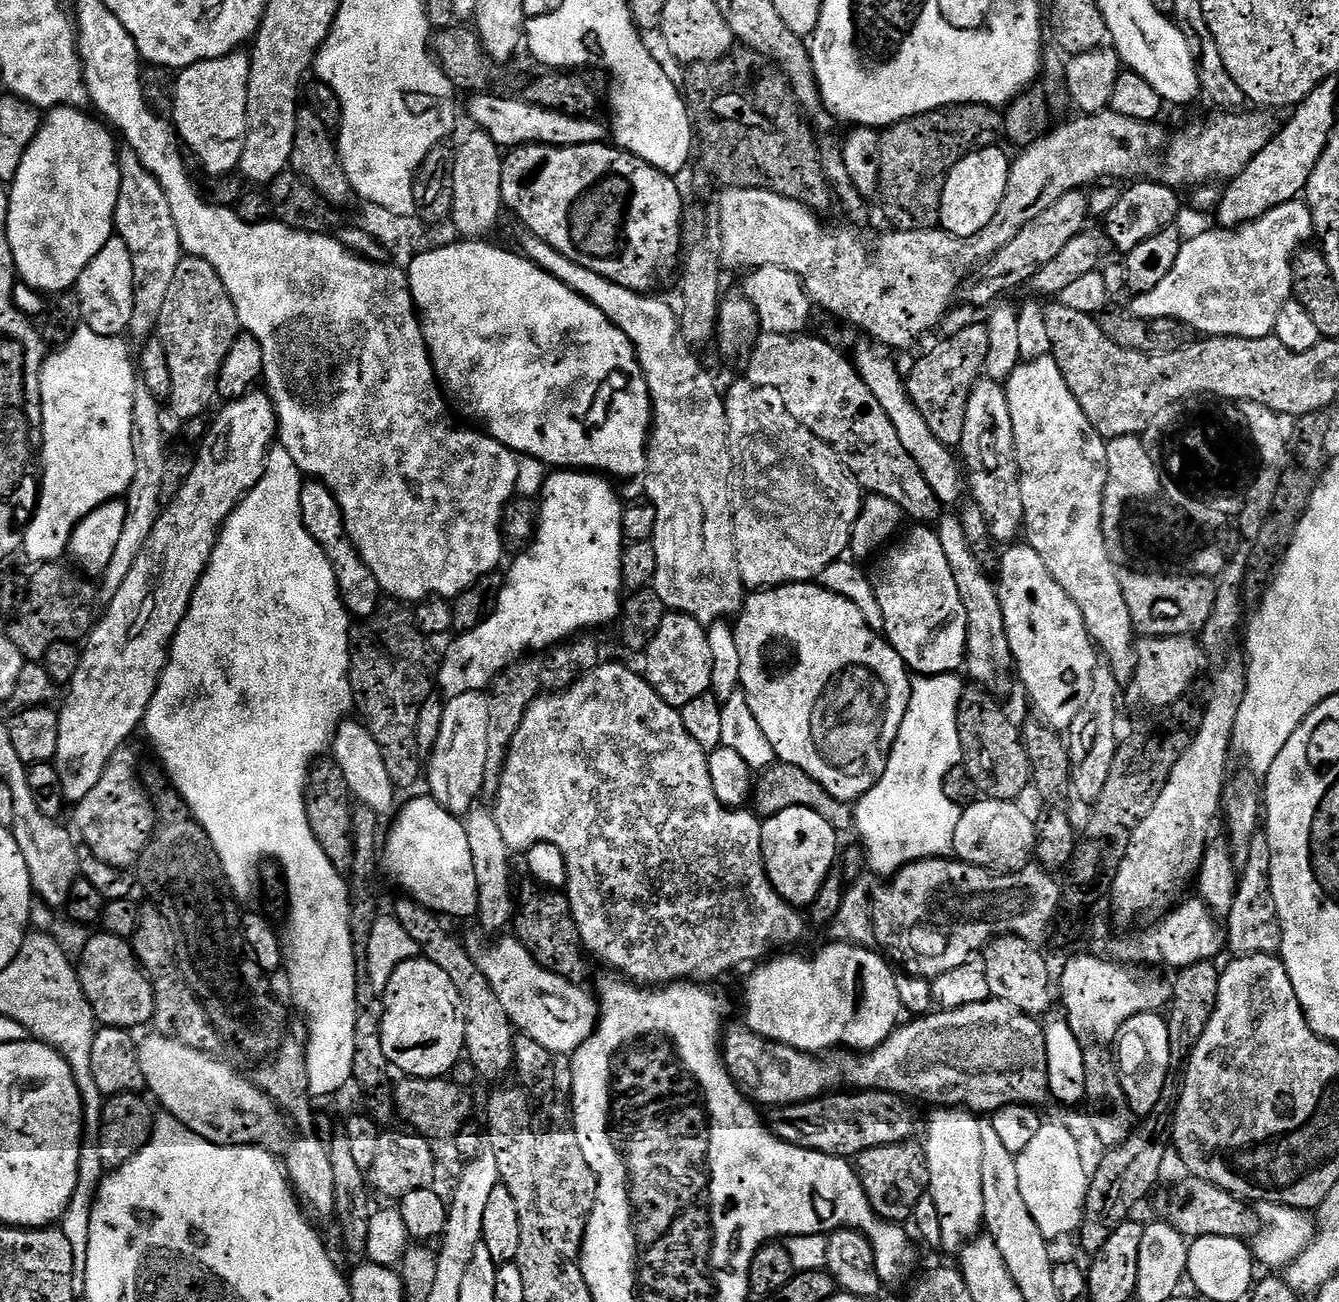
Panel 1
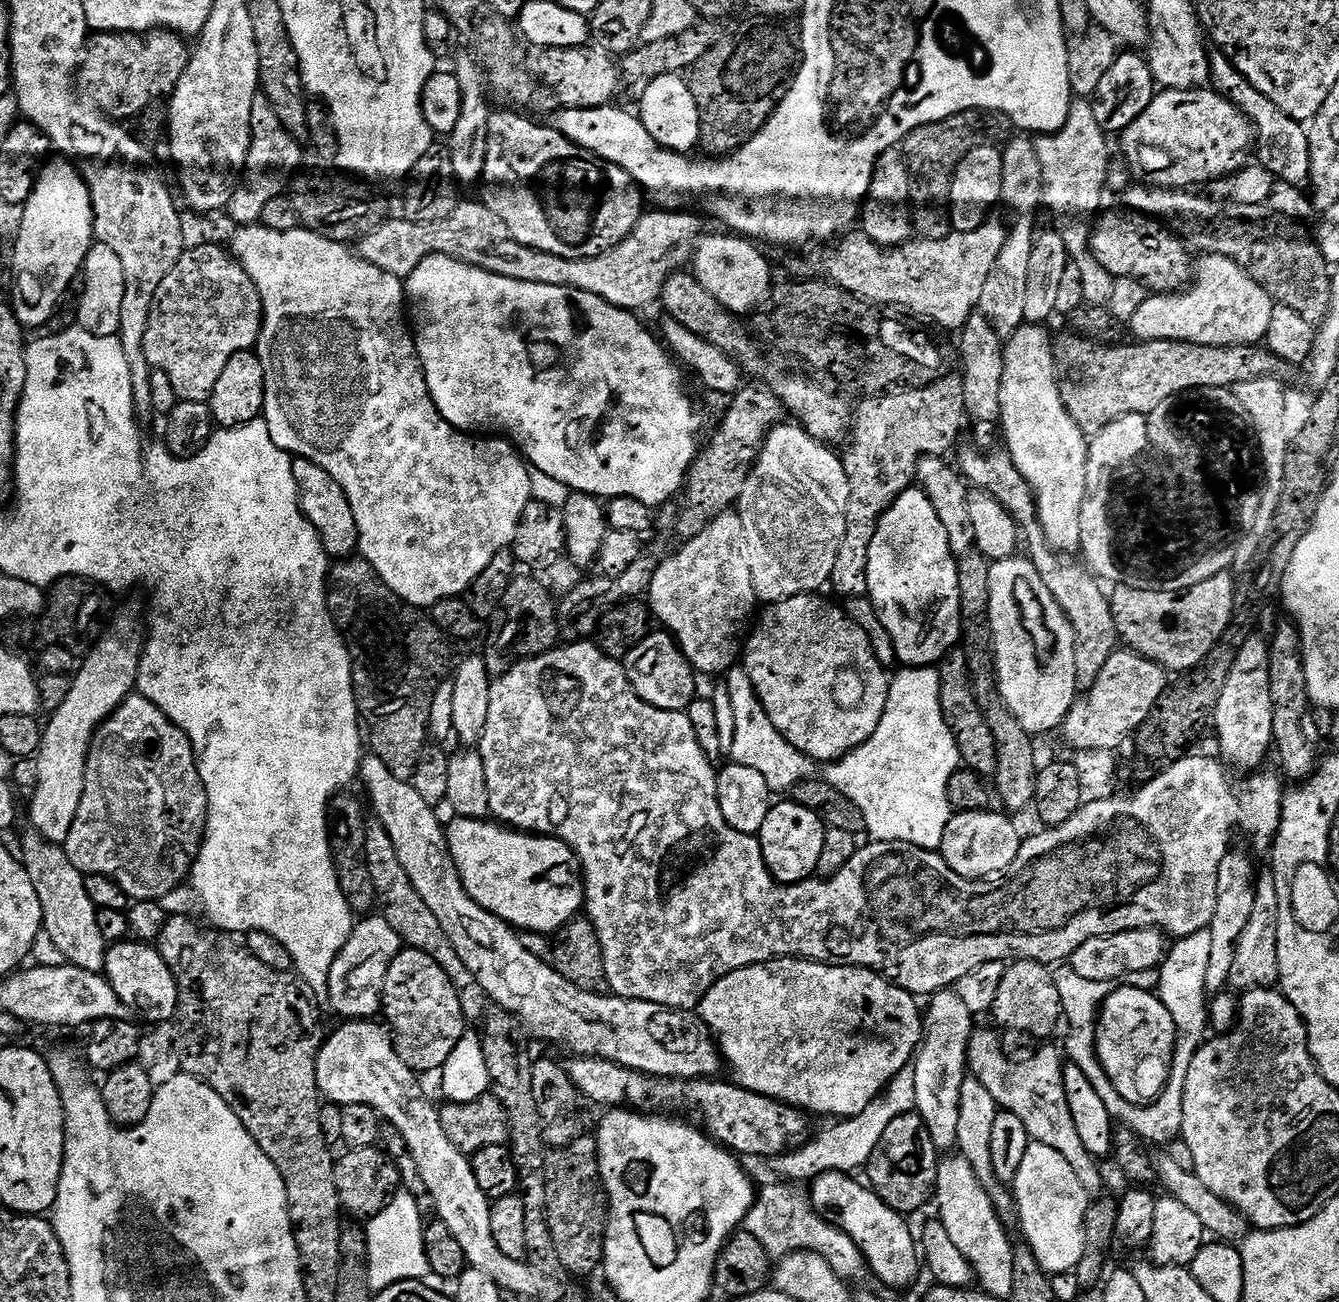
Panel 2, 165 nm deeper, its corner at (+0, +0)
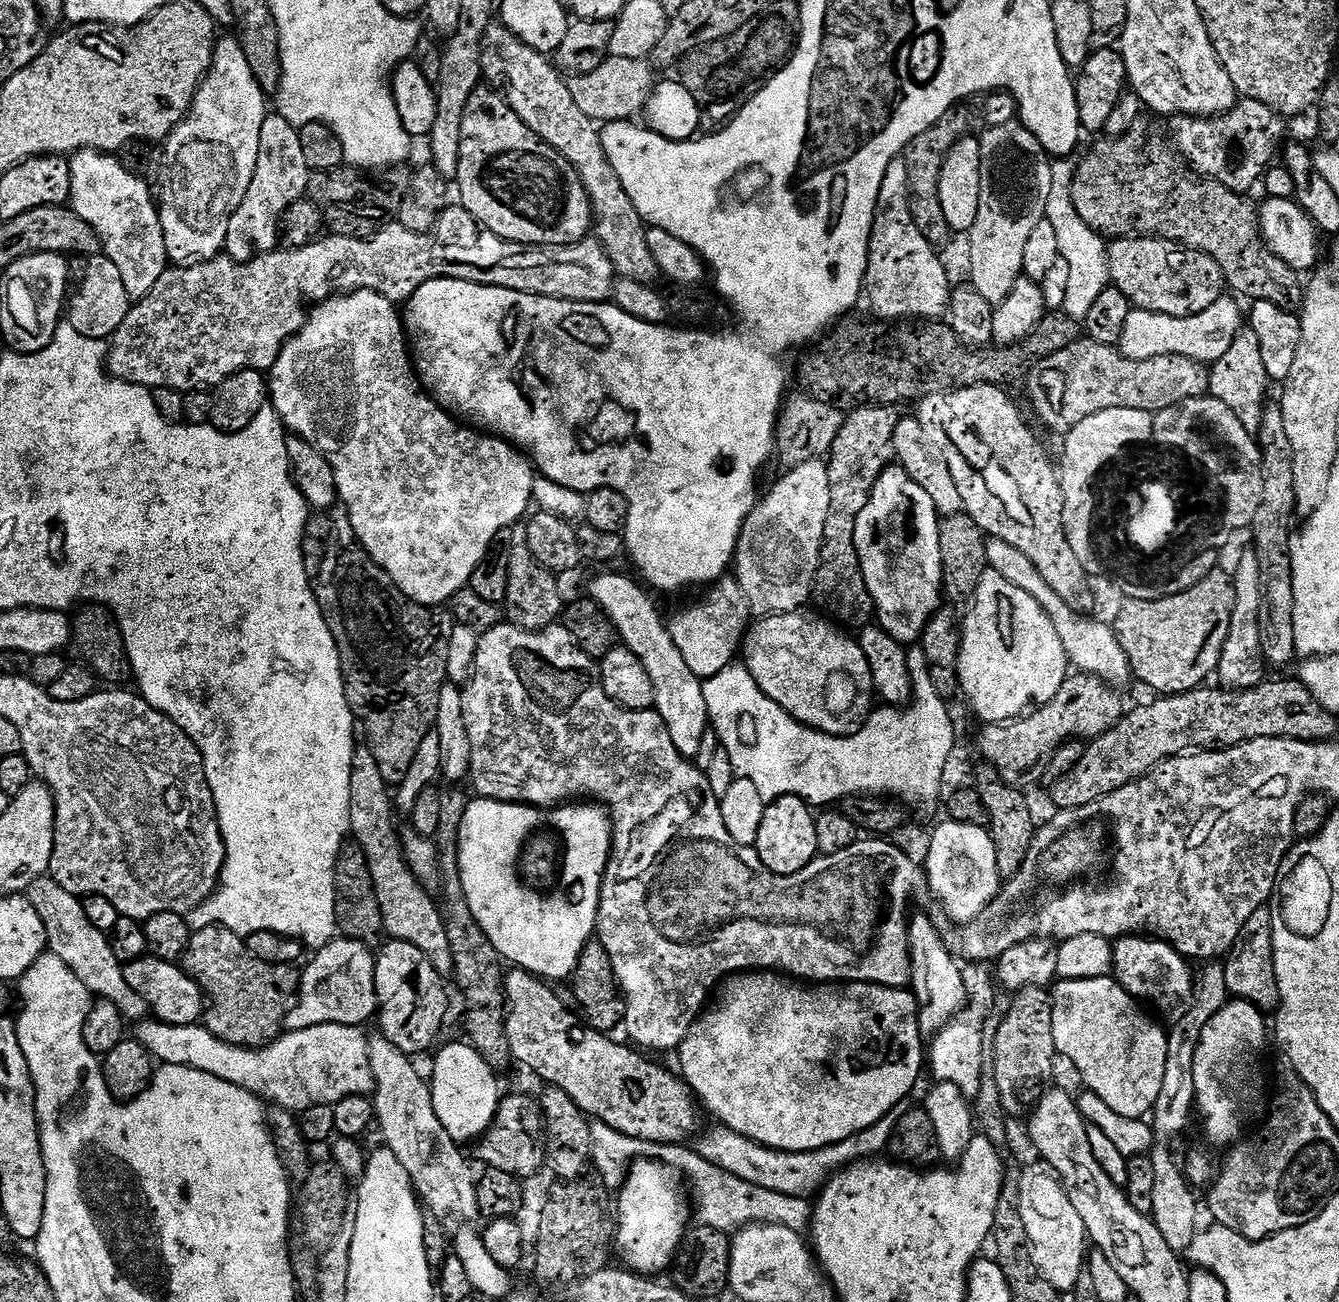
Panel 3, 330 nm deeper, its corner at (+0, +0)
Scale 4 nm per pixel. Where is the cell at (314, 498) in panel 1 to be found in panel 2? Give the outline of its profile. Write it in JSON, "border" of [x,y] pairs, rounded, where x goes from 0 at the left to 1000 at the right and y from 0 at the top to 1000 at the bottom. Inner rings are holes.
{"border":[[[219,353],[218,360],[224,391],[232,404],[235,404],[243,426],[249,431],[265,428],[269,419],[267,404],[264,401],[264,392],[261,392],[261,386],[255,373],[252,373],[252,370],[249,370],[249,367],[246,367],[240,358],[231,353]]]}

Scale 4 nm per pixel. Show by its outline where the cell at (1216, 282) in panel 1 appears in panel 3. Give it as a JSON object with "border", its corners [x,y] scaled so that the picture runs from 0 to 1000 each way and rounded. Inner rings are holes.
{"border":[[[914,226],[910,232],[907,232],[907,235],[891,243],[869,243],[864,240],[847,238],[844,244],[841,244],[841,253],[838,253],[836,269],[845,276],[882,273],[894,276],[897,281],[904,281],[910,275],[913,275],[913,272],[916,272],[916,269],[919,269],[919,266],[922,266],[922,260],[930,251],[930,240],[929,243],[926,240],[922,232],[919,227]]]}

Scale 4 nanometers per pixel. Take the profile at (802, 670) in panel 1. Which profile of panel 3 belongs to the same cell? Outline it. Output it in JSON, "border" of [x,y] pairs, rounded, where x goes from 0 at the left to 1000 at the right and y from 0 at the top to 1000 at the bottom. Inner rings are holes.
{"border":[[[609,469],[583,470],[580,473],[565,475],[556,486],[554,509],[560,515],[565,527],[587,548],[590,548],[603,559],[610,559],[622,565],[637,565],[652,546],[651,518],[642,494],[633,485],[628,484],[621,475]]]}

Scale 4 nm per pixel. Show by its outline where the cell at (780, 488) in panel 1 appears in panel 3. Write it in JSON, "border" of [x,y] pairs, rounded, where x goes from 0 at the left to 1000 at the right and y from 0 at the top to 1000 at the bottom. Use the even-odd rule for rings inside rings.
{"border":[[[615,353],[599,355],[594,359],[589,359],[588,363],[574,376],[568,380],[565,385],[565,388],[560,392],[557,401],[553,408],[553,415],[550,417],[550,429],[548,431],[548,442],[554,450],[554,456],[557,459],[559,465],[562,466],[562,474],[570,475],[571,473],[580,473],[583,470],[593,470],[601,466],[600,463],[606,461],[606,452],[609,448],[609,439],[612,437],[612,426],[615,419],[615,408],[617,407],[617,398],[618,397],[618,389],[620,389],[620,364],[618,357]]]}

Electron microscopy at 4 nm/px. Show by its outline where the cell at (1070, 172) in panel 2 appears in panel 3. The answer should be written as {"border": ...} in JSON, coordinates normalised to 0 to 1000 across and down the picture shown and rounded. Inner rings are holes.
{"border":[[[798,121],[786,123],[786,139],[784,140],[784,155],[781,155],[781,168],[787,174],[790,183],[792,198],[796,199],[799,204],[799,215],[796,219],[796,230],[793,239],[799,244],[809,247],[817,235],[817,231],[823,223],[829,220],[827,213],[827,187],[825,182],[811,174],[802,161],[801,151],[801,137],[804,133],[804,126]]]}

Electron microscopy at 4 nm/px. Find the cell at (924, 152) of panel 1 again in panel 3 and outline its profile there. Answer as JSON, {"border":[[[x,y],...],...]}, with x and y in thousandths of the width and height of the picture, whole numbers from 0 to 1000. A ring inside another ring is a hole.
{"border":[[[724,75],[717,78],[695,100],[689,100],[686,106],[683,106],[674,118],[677,124],[677,131],[680,133],[680,164],[683,164],[683,174],[686,174],[689,183],[695,186],[695,189],[700,192],[705,192],[708,184],[712,181],[709,171],[706,171],[706,164],[704,161],[704,152],[701,152],[701,137],[704,137],[704,124],[706,124],[706,118],[712,113],[719,104],[731,105],[739,98],[738,80],[735,75]]]}

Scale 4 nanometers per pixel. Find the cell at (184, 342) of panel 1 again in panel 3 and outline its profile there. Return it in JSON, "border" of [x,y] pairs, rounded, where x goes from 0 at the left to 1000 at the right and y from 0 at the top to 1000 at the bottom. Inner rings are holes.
{"border":[[[335,158],[332,160],[331,164],[329,166],[329,170],[326,171],[325,175],[323,175],[322,178],[307,178],[300,174],[297,171],[294,171],[277,183],[263,184],[260,181],[253,182],[250,180],[245,180],[241,183],[234,184],[232,187],[229,187],[225,190],[212,189],[205,194],[199,194],[198,197],[190,198],[186,203],[178,203],[173,200],[170,196],[165,195],[158,200],[154,200],[153,203],[126,205],[125,208],[121,210],[121,214],[118,214],[118,217],[115,217],[115,223],[112,223],[112,226],[109,226],[109,229],[101,231],[101,233],[96,236],[91,250],[88,250],[87,256],[82,259],[79,282],[81,289],[85,290],[86,292],[93,292],[95,295],[102,295],[111,300],[115,298],[129,298],[137,302],[143,301],[146,298],[158,300],[169,290],[181,286],[184,283],[188,283],[190,286],[199,286],[205,281],[208,272],[212,267],[212,263],[214,263],[217,258],[223,257],[224,250],[226,249],[229,245],[227,233],[229,233],[229,230],[233,230],[232,232],[241,232],[243,230],[247,230],[248,228],[252,226],[270,224],[271,221],[276,221],[277,224],[286,224],[288,229],[294,232],[303,232],[307,229],[308,224],[312,223],[312,220],[315,220],[320,215],[347,215],[348,217],[354,217],[355,218],[365,218],[367,221],[380,221],[385,224],[392,224],[393,226],[407,227],[408,229],[450,233],[458,227],[461,214],[460,208],[456,201],[456,198],[453,195],[453,192],[448,188],[447,184],[444,183],[437,183],[432,184],[431,187],[423,187],[423,189],[411,189],[410,187],[396,187],[392,189],[390,187],[382,187],[380,184],[372,183],[372,180],[361,177],[358,174],[358,171],[357,171],[347,159]]]}

